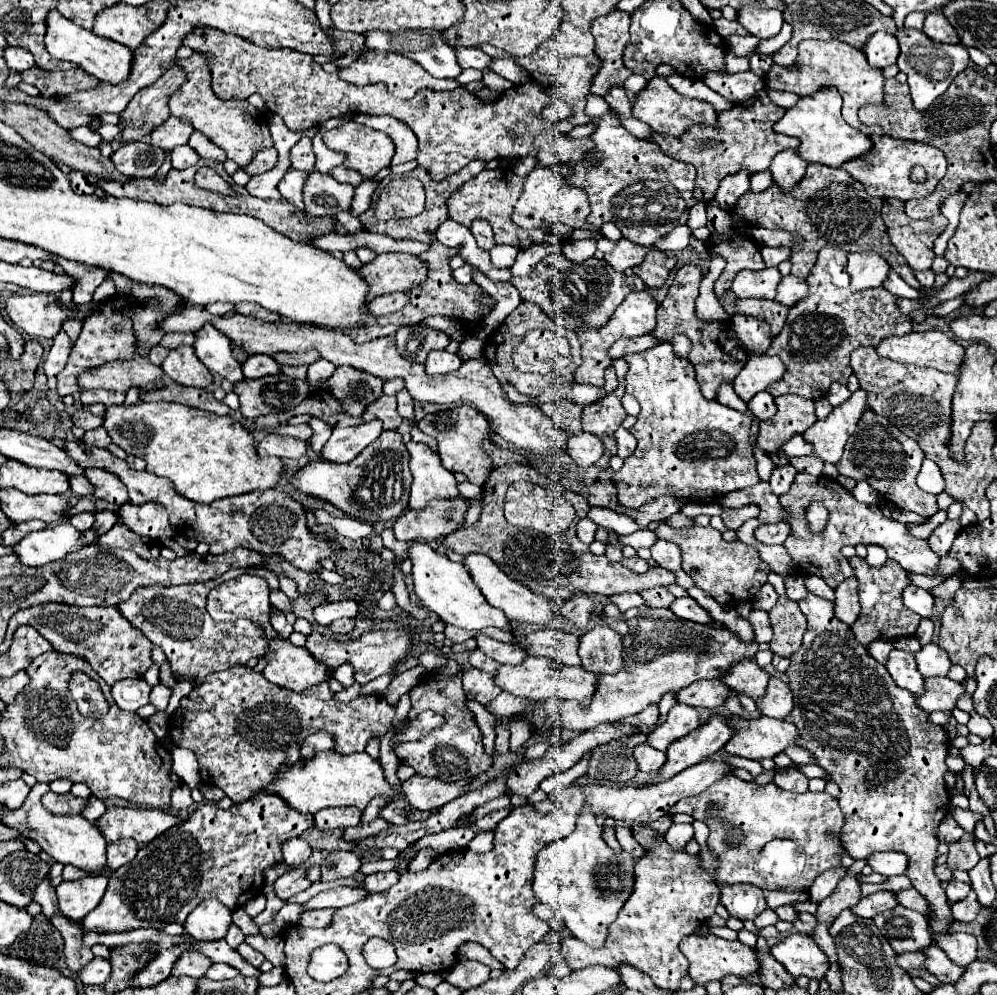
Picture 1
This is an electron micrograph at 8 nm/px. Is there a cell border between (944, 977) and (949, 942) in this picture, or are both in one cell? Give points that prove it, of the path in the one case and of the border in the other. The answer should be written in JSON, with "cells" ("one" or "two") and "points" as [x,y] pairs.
{"cells":"two","points":[[933,942],[934,944],[938,945],[938,948],[941,948],[946,953],[946,956],[949,957],[949,959],[953,961],[955,965],[966,968]]}

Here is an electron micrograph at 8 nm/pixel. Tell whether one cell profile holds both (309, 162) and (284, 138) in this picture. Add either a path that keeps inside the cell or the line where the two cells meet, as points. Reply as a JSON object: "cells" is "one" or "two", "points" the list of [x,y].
{"cells":"two","points":[[290,157],[291,149],[299,142],[299,139],[301,139],[301,137],[310,137],[310,139],[312,140]]}

